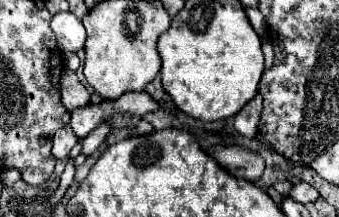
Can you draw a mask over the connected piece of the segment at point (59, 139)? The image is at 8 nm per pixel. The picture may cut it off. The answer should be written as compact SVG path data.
M69 126L57 130L55 136L53 136L53 148L51 148L53 158L67 160L69 158L69 152L71 152L71 148L75 144L77 144L77 136L73 136L73 130Z

